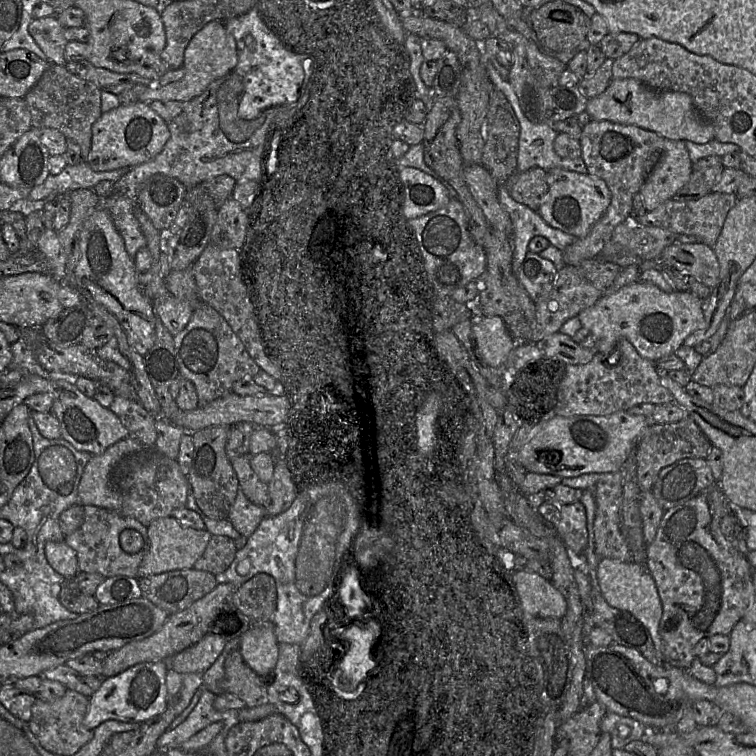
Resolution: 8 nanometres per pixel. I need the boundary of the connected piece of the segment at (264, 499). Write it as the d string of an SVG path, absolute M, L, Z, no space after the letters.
M247 453L230 460L237 475L239 488L254 504L267 508L269 505L269 487L262 482L251 467L251 454Z

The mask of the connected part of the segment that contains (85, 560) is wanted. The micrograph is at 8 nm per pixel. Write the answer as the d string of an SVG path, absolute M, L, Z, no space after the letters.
M85 505L83 524L66 535L64 541L77 555L79 571L98 573L107 577L128 576L138 578L138 568L150 549L147 527L137 519L118 511Z

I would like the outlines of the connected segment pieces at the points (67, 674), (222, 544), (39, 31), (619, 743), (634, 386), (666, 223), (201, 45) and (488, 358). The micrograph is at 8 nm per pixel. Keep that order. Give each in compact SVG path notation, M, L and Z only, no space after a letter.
M66 665L46 670L41 676L49 680L58 681L68 690L74 690L88 698L100 688L104 679L100 676L81 675Z
M212 535L203 555L194 563L193 568L214 575L223 573L233 562L236 552L232 538Z
M56 15L33 19L28 30L51 64L66 65L64 49L68 40Z
M607 712L600 725L602 732L611 734L613 749L624 749L633 740L642 740L648 732L647 726L631 717Z
M626 338L619 339L616 349L620 361L615 365L606 363L608 355L603 355L602 360L596 353L587 364L566 365L554 408L555 415L608 416L617 411L627 411L638 404L651 403L657 406L674 402L671 392L662 385L660 371L654 362L643 358Z
M711 192L697 200L674 201L670 199L656 209L646 212L646 214L638 220L638 224L635 225L659 227L667 229L674 234L692 235L697 237L701 243L713 249L729 211L738 200L735 194L715 192Z
M211 22L197 32L184 52L184 77L166 86L147 86L139 98L139 102L179 101L186 102L200 96L208 86L227 75L238 64L237 47L234 37L225 28L225 22Z
M483 316L473 323L472 330L484 362L494 368L503 368L518 343L503 319L499 316Z

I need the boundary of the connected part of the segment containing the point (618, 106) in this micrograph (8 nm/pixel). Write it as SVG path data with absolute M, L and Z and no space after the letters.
M634 78L612 80L603 93L588 100L585 112L590 116L590 121L606 120L635 125L668 140L705 144L715 138L714 127L696 111L690 95L676 91L656 91Z

